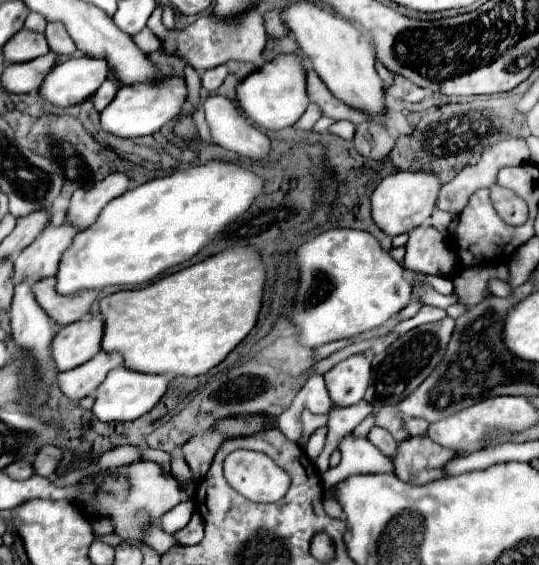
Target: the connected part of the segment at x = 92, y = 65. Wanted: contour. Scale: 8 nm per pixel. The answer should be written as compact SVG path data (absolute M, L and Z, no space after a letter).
M70 58L50 70L38 90L38 96L62 108L80 104L92 98L92 94L102 86L108 74L108 62L102 58Z

